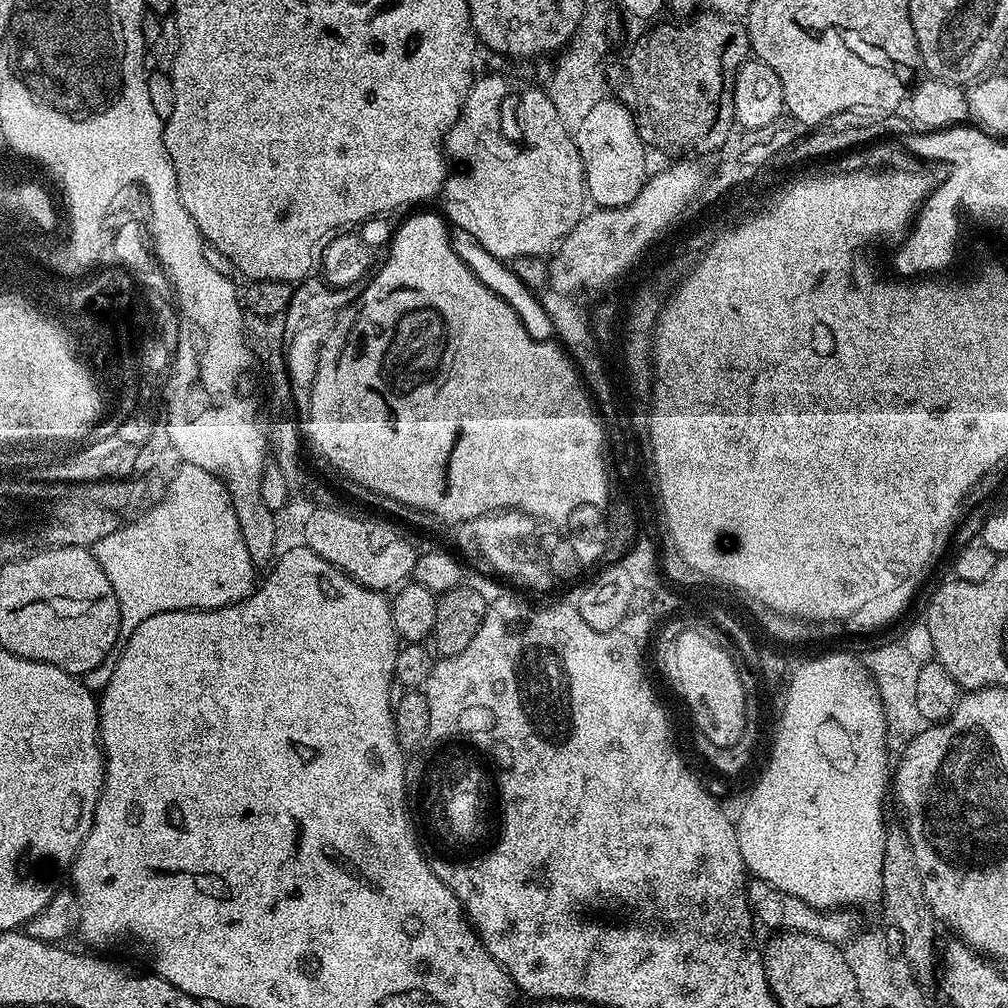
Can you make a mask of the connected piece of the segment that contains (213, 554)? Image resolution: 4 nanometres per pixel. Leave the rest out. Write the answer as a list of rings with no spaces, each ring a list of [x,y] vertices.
[[[183,467],[170,498],[147,510],[137,520],[121,523],[114,534],[106,534],[94,549],[120,603],[121,637],[128,637],[154,614],[225,608],[252,595],[257,569],[242,542],[232,495],[210,470]]]

